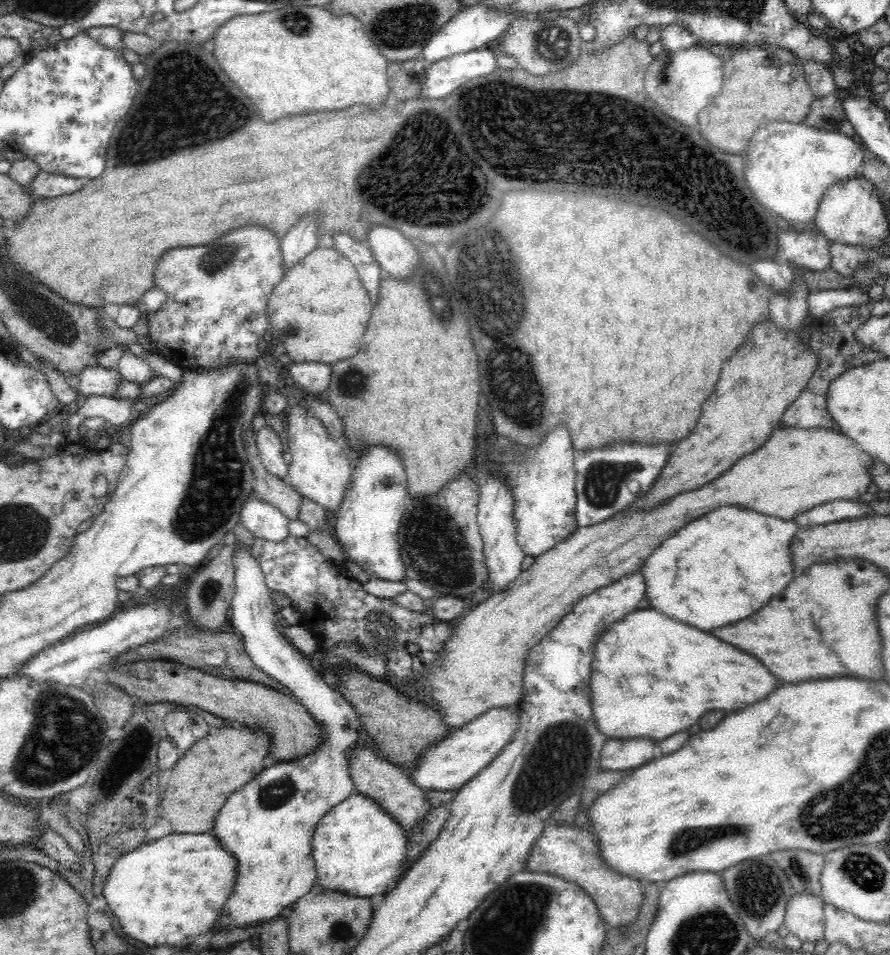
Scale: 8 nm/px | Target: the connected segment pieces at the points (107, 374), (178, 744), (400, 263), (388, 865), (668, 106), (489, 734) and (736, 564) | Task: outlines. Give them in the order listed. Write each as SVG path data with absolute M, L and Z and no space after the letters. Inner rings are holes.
M100 365L86 366L80 370L78 390L81 398L87 396L114 396L118 384L123 378L118 369L105 368Z
M171 710L164 719L164 735L179 751L188 750L209 730L204 717L192 712Z
M372 226L368 232L368 242L384 275L405 279L417 269L417 249L398 230L388 226Z
M360 792L333 806L318 821L312 839L316 883L343 895L370 898L386 894L404 872L407 838L400 823Z
M695 43L686 50L669 52L663 50L653 58L645 74L645 91L666 116L684 126L694 126L698 112L706 108L720 92L724 72L721 58L710 46Z
M517 705L486 711L464 726L453 729L442 740L430 743L417 756L417 763L412 768L404 770L410 775L411 781L424 791L457 790L476 776L476 773L484 770L511 741L518 721Z
M724 505L708 512L648 556L639 570L646 583L645 597L652 609L700 630L738 622L760 610L792 582L788 540L798 530L793 520L764 516L740 505Z

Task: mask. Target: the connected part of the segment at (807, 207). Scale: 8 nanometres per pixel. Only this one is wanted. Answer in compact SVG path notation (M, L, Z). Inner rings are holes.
M774 121L762 123L754 131L748 143L744 162L746 162L746 170L744 170L746 182L754 192L756 200L762 206L774 210L778 216L782 216L788 224L796 225L813 222L820 199L828 187L859 175L863 152L860 143L856 143L852 137L844 133L824 132L809 127L803 122L794 124L788 121Z

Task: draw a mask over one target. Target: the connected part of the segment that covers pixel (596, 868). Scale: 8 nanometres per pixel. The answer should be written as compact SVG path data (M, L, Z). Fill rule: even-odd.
M550 818L534 841L525 865L526 871L546 872L581 886L593 898L608 928L631 926L639 913L644 897L638 887L640 880L622 876L605 866L595 833L590 830L582 830L575 824L562 825Z

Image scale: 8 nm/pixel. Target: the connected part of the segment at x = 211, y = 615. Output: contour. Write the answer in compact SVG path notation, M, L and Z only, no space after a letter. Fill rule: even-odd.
M235 526L235 530L232 533L236 536L237 543L230 546L223 545L220 554L208 562L201 572L193 575L192 582L188 586L188 592L186 592L186 602L184 602L184 606L187 606L186 616L190 617L186 625L194 625L198 629L212 632L230 629L230 624L228 624L230 623L228 621L229 617L226 614L230 613L229 607L235 594L234 572L236 567L233 565L234 553L238 548L251 550L256 540L248 530L238 526Z

